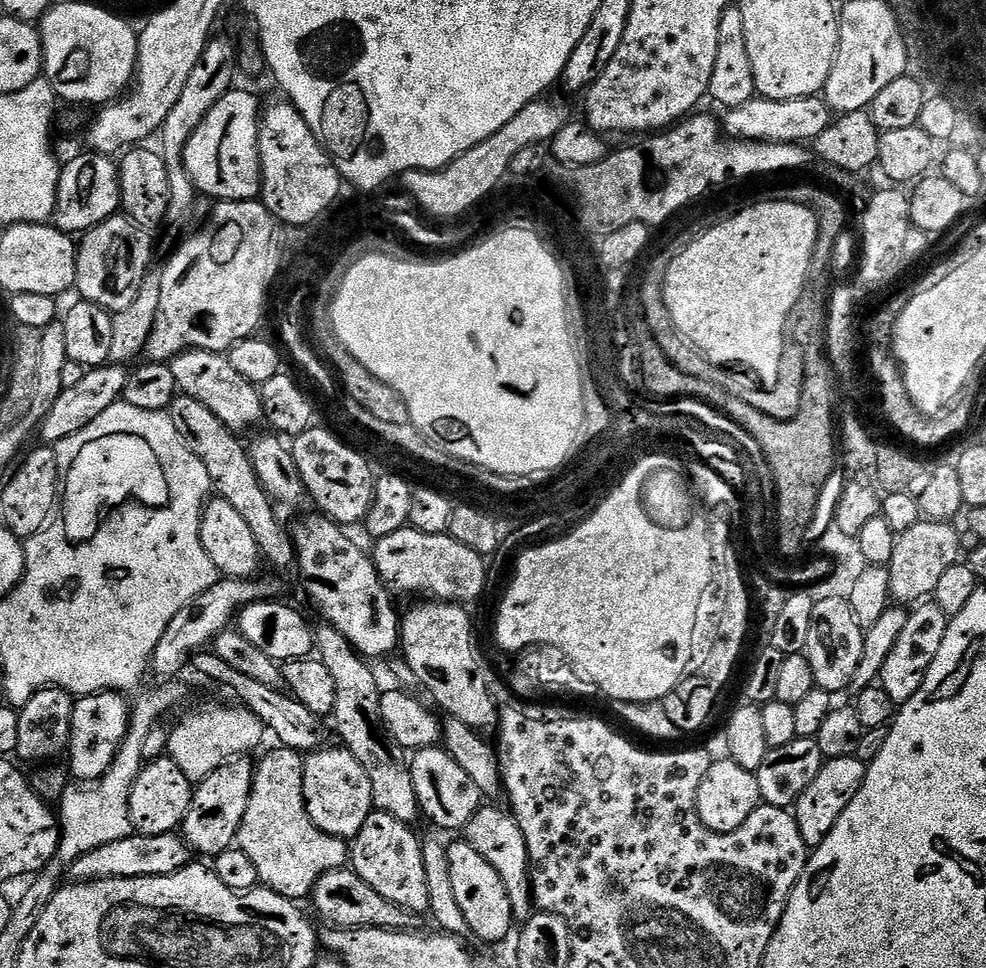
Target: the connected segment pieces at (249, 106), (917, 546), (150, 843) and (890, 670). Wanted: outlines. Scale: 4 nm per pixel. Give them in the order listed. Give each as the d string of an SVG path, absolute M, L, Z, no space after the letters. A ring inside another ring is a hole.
M233 90L228 92L219 100L214 106L214 110L210 110L210 114L206 114L206 118L198 126L198 130L192 135L190 142L185 148L185 168L187 169L189 176L193 183L196 185L197 193L203 194L204 192L208 196L213 196L213 201L219 202L222 200L255 200L261 195L261 164L260 164L260 152L259 152L259 132L262 115L262 105L255 100L248 92L239 92L239 90Z
M921 520L910 530L897 535L888 565L891 594L895 601L912 604L935 593L939 579L959 561L962 554L959 550L959 529L953 526L947 521Z
M138 832L122 838L118 842L106 842L106 846L98 846L98 850L90 850L86 854L82 854L82 858L78 858L72 863L66 872L76 882L106 876L154 878L155 876L174 874L178 870L188 867L189 863L190 849L183 835L176 832L167 832L166 834Z
M920 602L909 611L906 626L894 648L886 657L878 679L879 687L890 694L893 705L905 704L914 694L918 694L918 686L922 686L922 678L926 678L926 670L930 670L930 662L934 662L938 650L942 647L942 638L946 638L946 630L950 617L942 614L935 602Z

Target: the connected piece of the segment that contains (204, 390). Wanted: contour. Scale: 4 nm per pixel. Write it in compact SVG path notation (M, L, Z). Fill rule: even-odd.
M185 350L179 352L170 367L174 374L177 389L183 395L194 398L214 414L227 428L237 434L244 434L247 428L264 420L264 407L260 397L260 388L251 384L234 366L230 366L227 355L218 352L201 352L199 350Z

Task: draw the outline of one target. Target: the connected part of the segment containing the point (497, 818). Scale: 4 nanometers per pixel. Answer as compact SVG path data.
M481 806L474 814L474 818L470 818L470 822L462 829L464 835L462 840L463 843L474 846L474 850L478 850L478 854L482 854L482 858L486 858L486 862L490 862L494 870L498 870L498 878L502 878L506 894L510 898L512 915L517 921L523 922L534 911L532 885L528 879L526 840L515 818L501 808Z

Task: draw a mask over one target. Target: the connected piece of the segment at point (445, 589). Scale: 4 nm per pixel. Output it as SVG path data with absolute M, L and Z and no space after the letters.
M406 527L394 534L386 534L386 538L375 541L370 555L372 563L376 565L381 580L393 593L396 592L425 592L425 597L441 602L468 602L476 600L484 592L484 579L488 572L484 569L485 557L481 556L470 546L456 541L449 534L422 534L414 527Z

